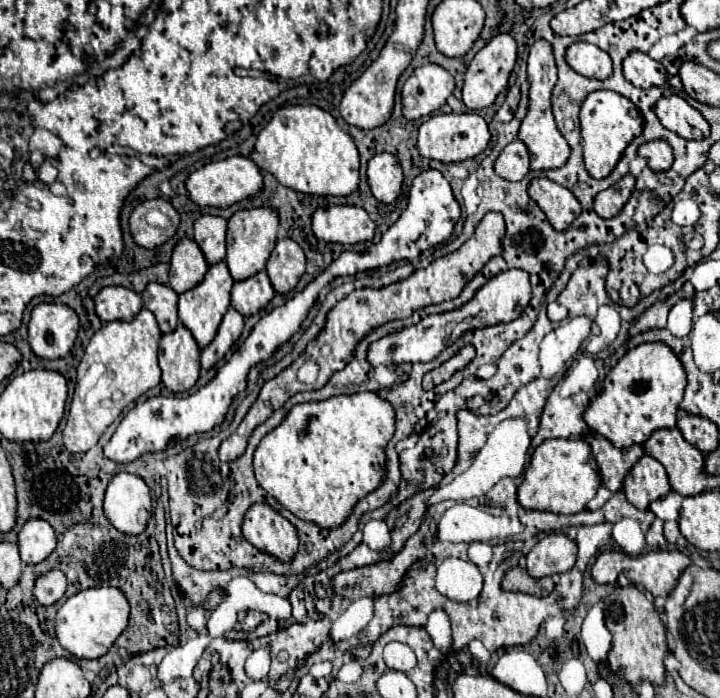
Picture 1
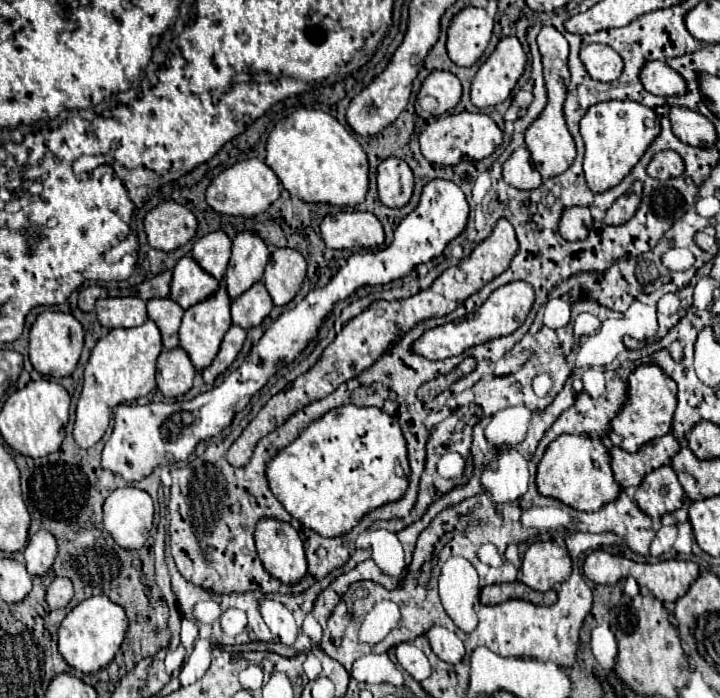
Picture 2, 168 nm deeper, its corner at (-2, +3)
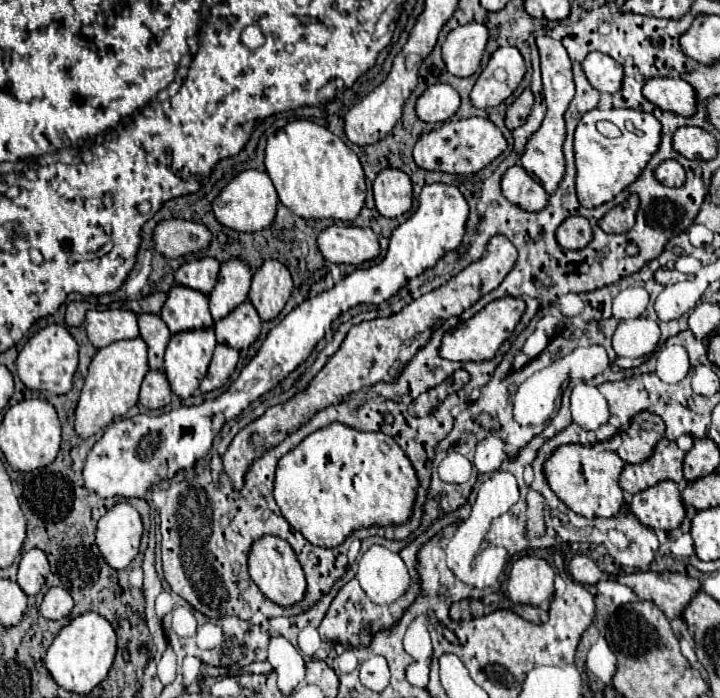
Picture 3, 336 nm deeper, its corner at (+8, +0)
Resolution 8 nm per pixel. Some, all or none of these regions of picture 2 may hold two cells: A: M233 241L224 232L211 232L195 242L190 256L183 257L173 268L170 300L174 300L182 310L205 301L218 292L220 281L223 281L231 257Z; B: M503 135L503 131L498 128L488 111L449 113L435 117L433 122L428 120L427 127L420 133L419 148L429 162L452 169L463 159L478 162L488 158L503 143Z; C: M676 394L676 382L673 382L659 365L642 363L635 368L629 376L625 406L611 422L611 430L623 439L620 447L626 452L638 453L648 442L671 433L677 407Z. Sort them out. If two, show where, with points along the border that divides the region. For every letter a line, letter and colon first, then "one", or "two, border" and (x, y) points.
A: two, border (190, 255), (205, 271), (219, 281)
B: one
C: one

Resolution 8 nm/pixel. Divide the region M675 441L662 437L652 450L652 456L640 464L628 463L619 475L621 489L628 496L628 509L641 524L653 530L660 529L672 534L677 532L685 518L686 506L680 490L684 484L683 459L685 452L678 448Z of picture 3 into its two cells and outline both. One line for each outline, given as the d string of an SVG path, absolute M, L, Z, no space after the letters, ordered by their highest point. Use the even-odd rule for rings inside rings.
M664 436L655 445L655 449L652 450L652 456L648 457L646 461L640 464L628 463L624 465L619 475L619 484L628 497L643 491L647 487L656 485L659 481L669 480L681 485L684 484L683 459L685 452L680 450L676 444L675 441L671 441Z
M659 481L628 497L628 509L647 528L672 534L672 529L677 532L685 518L681 488L682 485L674 481Z

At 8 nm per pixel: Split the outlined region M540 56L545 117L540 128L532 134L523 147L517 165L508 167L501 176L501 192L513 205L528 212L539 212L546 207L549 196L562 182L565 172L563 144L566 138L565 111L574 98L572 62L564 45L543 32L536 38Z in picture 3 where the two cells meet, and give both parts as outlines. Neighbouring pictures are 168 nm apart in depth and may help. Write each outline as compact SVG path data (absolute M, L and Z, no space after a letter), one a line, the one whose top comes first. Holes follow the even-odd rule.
M542 32L536 38L536 45L540 56L545 117L540 128L525 143L519 163L532 175L535 181L542 185L548 196L550 196L564 178L565 155L563 144L566 138L564 115L565 111L568 110L570 101L574 98L575 84L573 81L572 62L568 57L566 48L560 41Z
M520 163L508 167L502 174L501 192L510 203L528 212L544 209L549 198L542 185Z

